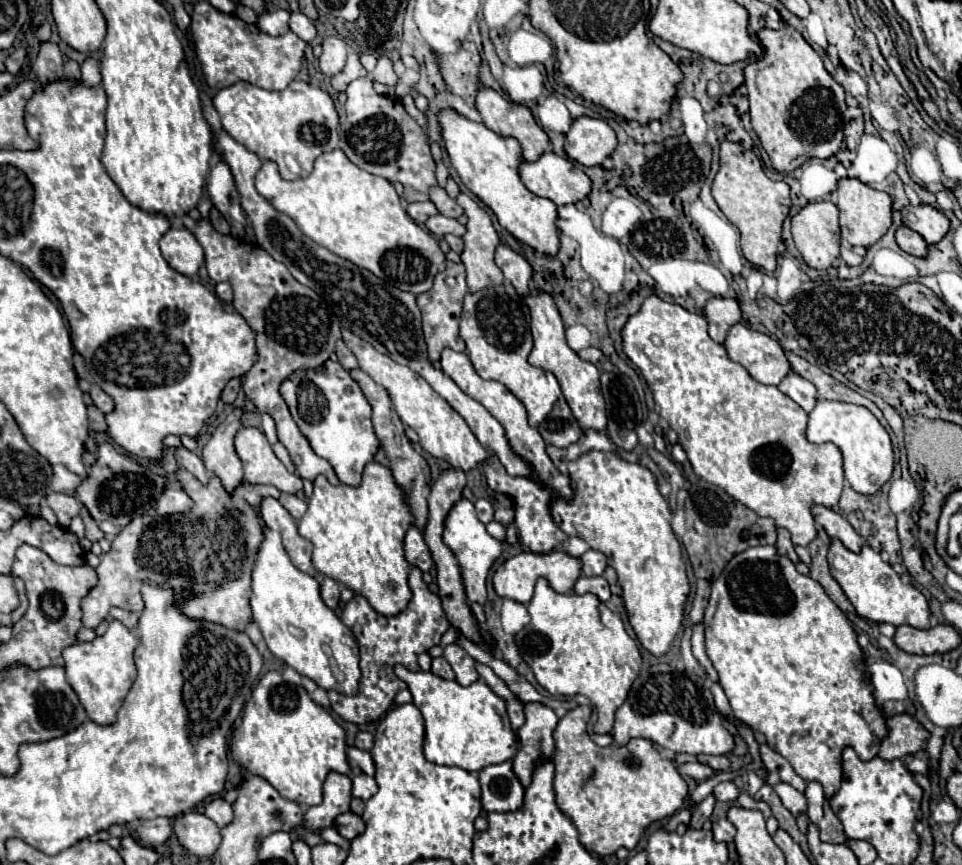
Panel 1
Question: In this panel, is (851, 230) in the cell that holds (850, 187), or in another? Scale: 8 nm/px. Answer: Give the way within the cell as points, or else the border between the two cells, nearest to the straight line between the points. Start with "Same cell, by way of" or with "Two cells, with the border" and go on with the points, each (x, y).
Same cell, by way of (852, 209)

